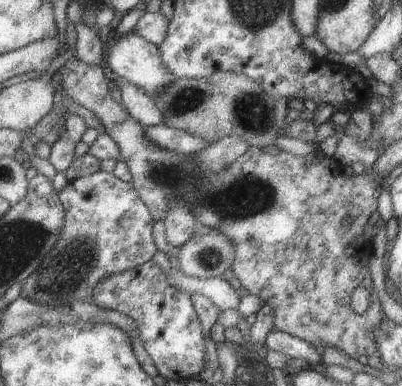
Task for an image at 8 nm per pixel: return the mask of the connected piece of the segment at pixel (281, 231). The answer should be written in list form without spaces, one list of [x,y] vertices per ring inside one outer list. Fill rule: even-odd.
[[[75,57],[67,60],[55,73],[60,79],[61,92],[91,111],[101,121],[104,133],[115,141],[122,161],[131,173],[133,190],[154,222],[165,218],[171,199],[179,199],[181,209],[191,211],[197,223],[213,228],[229,239],[233,245],[231,271],[247,293],[271,305],[276,330],[303,339],[313,348],[327,345],[337,347],[350,359],[375,354],[375,341],[371,341],[369,331],[383,321],[384,313],[367,269],[369,253],[363,229],[371,213],[376,211],[377,197],[382,187],[379,177],[371,175],[370,166],[365,166],[364,172],[359,175],[345,177],[343,167],[336,160],[317,150],[300,157],[284,152],[268,155],[261,148],[249,146],[245,153],[219,173],[209,169],[201,171],[201,167],[189,159],[189,154],[167,151],[143,137],[143,125],[129,116],[113,93],[111,80],[101,67],[86,65]],[[357,287],[365,287],[369,291],[369,307],[363,315],[356,315],[349,307],[351,295]]]

